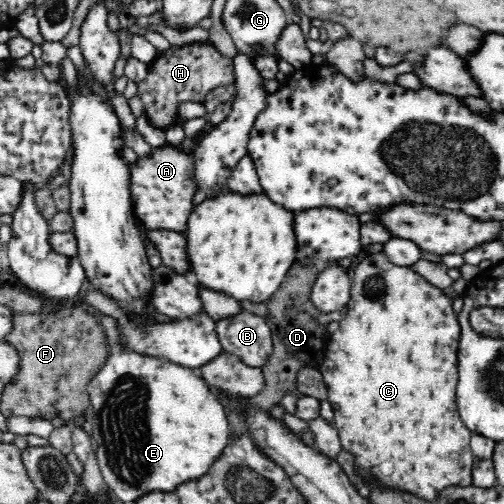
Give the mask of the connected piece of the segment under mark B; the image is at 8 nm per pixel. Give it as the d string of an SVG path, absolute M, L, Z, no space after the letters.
M242 311L216 324L226 352L236 355L246 366L262 368L273 353L273 330L266 318Z

